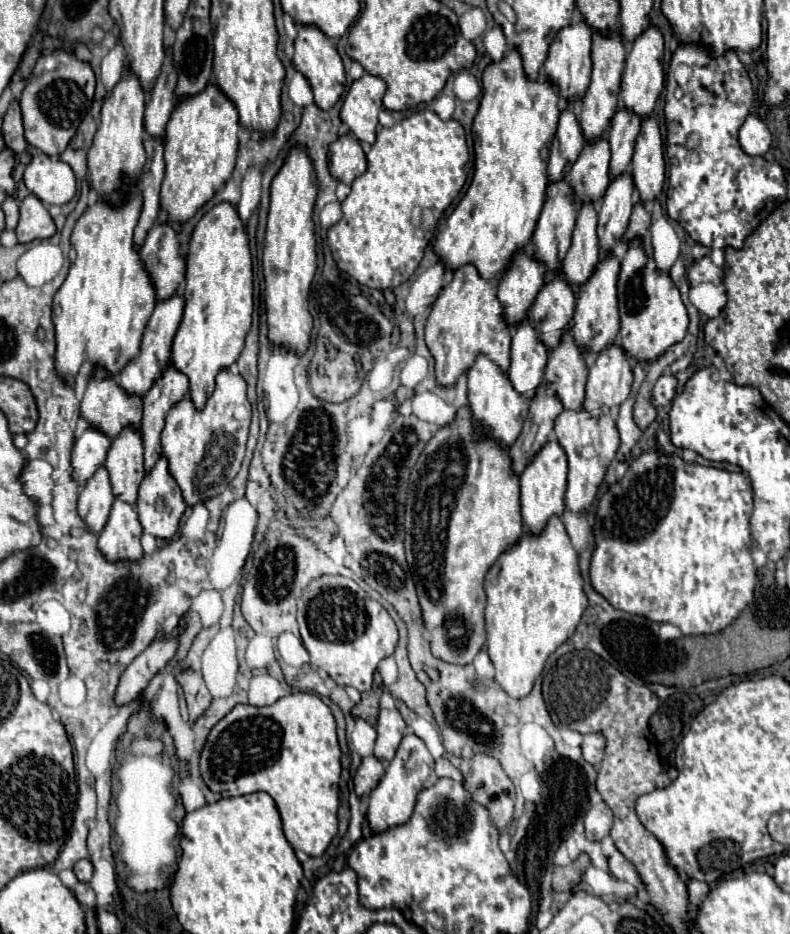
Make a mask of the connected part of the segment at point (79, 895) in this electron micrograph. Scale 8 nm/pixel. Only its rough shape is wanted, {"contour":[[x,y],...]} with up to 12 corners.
{"contour":[[78,882],[72,888],[76,900],[86,908],[96,906],[90,884]]}

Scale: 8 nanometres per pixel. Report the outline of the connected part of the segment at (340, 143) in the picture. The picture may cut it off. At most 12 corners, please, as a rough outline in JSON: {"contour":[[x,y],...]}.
{"contour":[[352,136],[330,144],[330,172],[352,184],[366,172],[366,154]]}

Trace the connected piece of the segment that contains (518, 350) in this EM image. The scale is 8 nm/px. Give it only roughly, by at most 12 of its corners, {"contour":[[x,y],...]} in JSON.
{"contour":[[526,316],[512,334],[510,384],[530,400],[548,350]]}

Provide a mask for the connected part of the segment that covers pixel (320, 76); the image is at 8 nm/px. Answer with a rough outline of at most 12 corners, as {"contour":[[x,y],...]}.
{"contour":[[300,26],[294,68],[320,110],[344,92],[342,58],[314,26]]}

